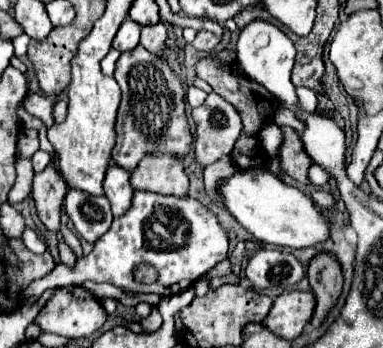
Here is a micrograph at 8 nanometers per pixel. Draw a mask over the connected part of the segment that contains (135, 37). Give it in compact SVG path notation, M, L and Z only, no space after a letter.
M126 18L122 22L112 46L120 52L126 52L126 50L134 50L138 46L138 42L140 42L140 26L134 20Z

